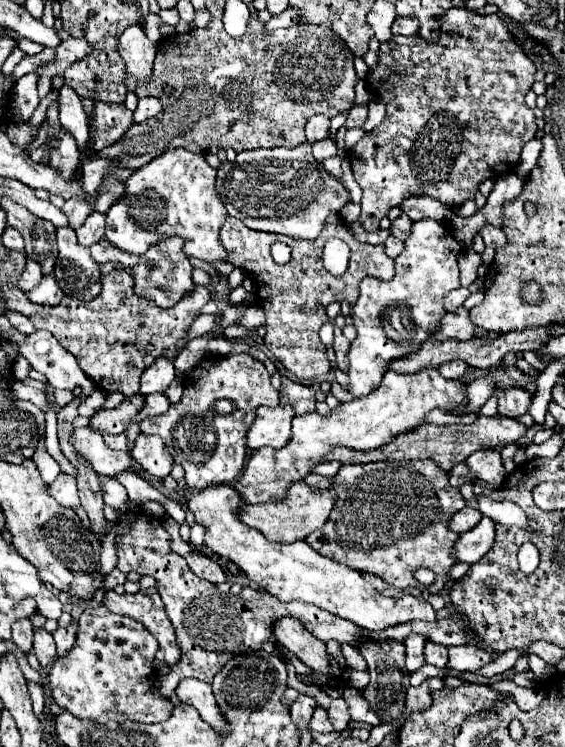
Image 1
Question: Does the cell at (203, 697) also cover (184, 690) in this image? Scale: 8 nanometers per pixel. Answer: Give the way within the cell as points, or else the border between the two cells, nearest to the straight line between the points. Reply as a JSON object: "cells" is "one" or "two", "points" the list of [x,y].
{"cells":"one","points":[[193,691]]}

